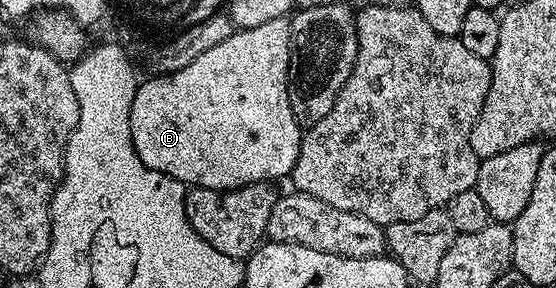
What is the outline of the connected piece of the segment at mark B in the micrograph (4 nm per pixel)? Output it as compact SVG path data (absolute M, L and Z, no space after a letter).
M286 17L277 20L269 20L269 24L257 24L257 28L248 30L236 29L229 40L221 40L221 44L213 44L209 52L201 52L193 64L185 64L172 74L156 73L155 78L148 82L140 81L135 87L133 104L131 105L131 139L133 148L141 160L150 164L154 169L163 171L164 174L173 176L179 182L191 188L201 190L236 190L238 186L248 186L254 182L271 182L275 178L286 179L291 169L295 167L295 161L299 155L299 145L303 143L304 131L301 123L295 118L295 113L289 100L289 64L291 63L291 24Z

